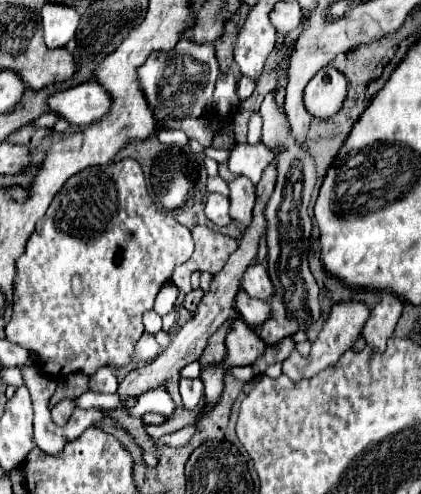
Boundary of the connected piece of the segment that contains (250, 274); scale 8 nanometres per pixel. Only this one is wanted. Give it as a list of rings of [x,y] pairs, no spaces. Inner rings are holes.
[[[253,263],[251,267],[247,267],[247,271],[241,277],[241,287],[251,297],[261,299],[261,301],[269,301],[273,297],[273,283],[263,263]]]

